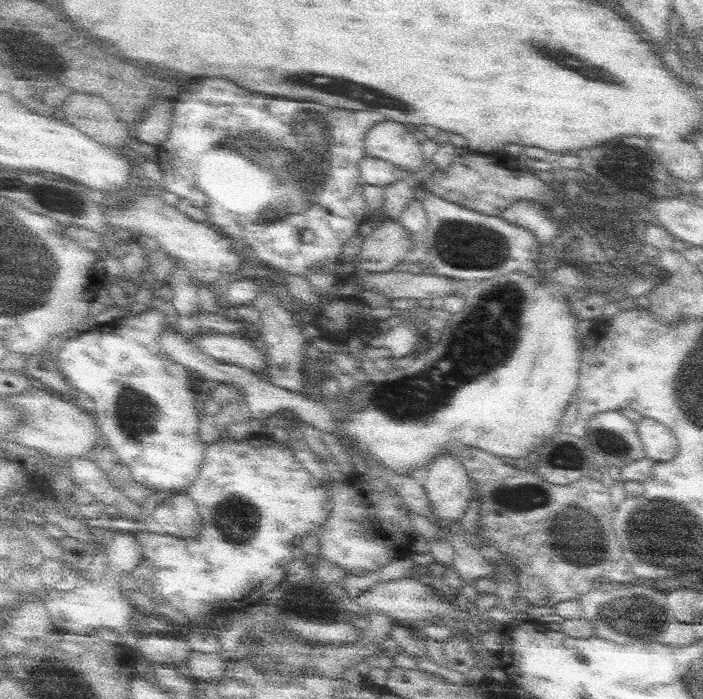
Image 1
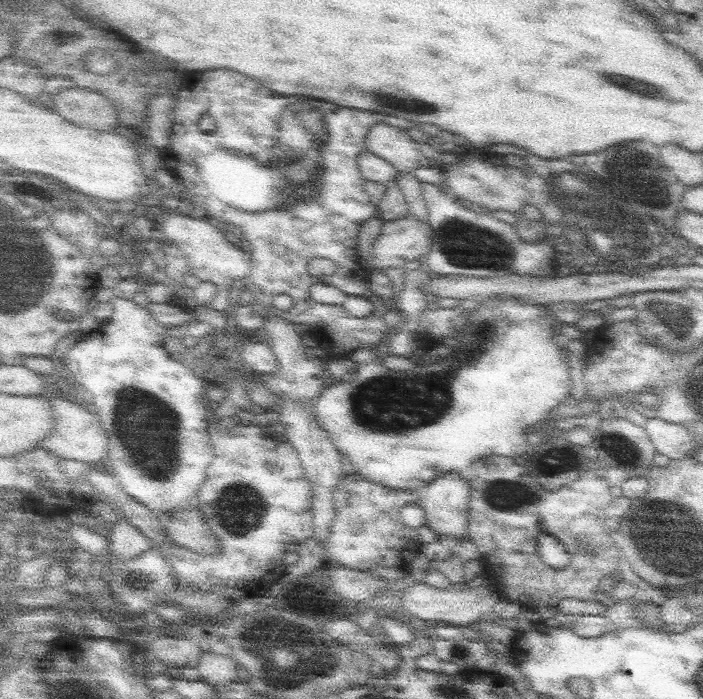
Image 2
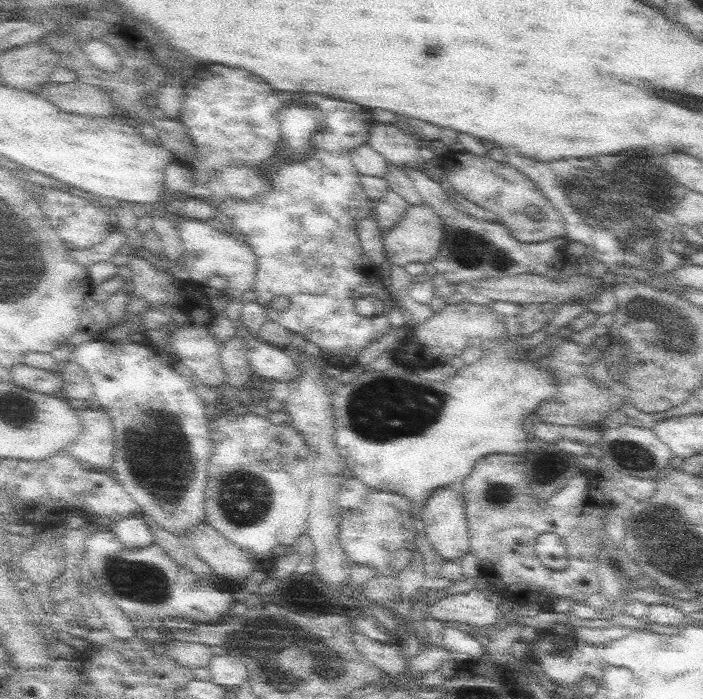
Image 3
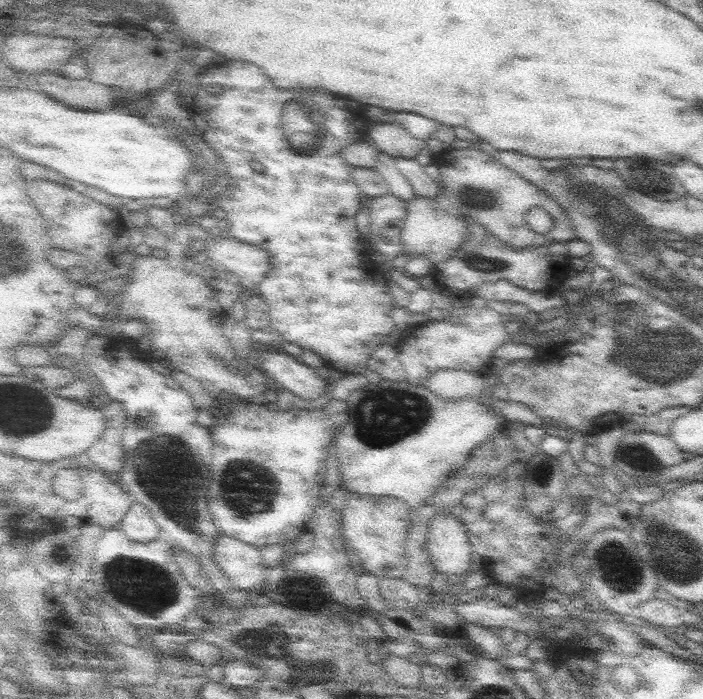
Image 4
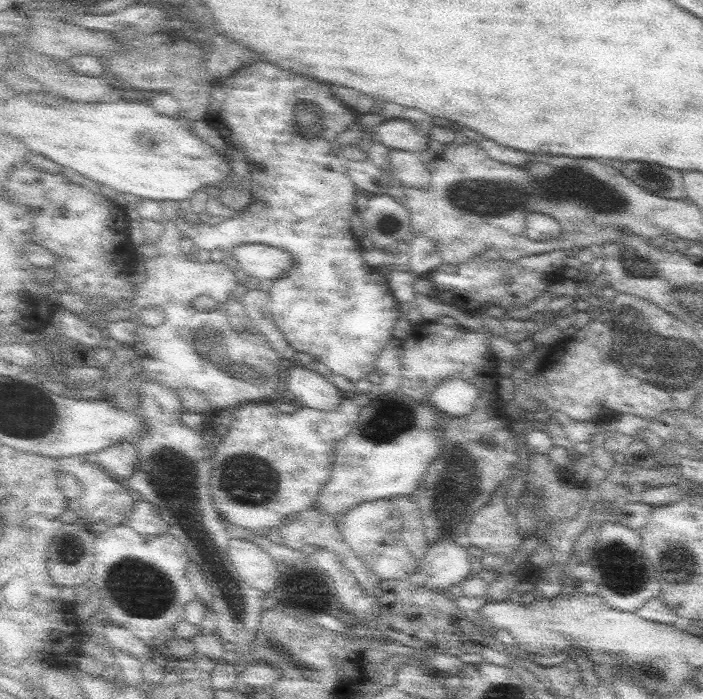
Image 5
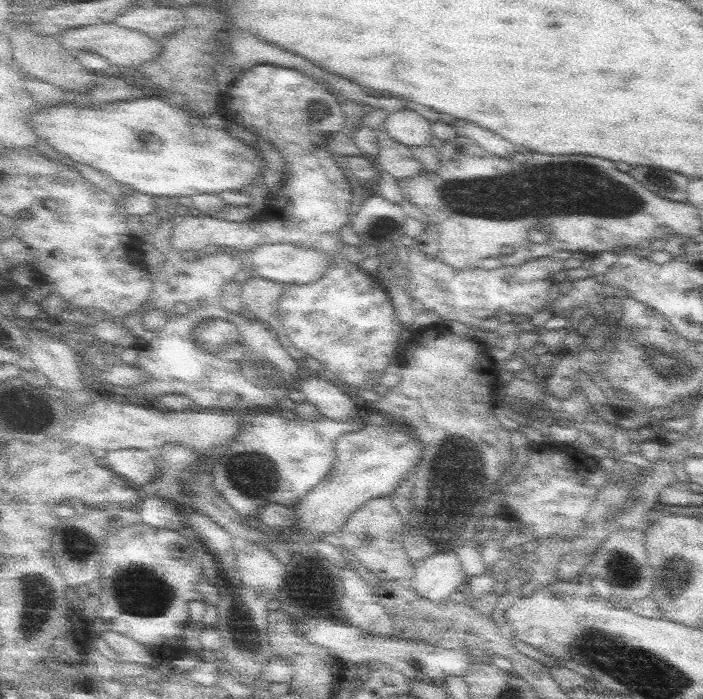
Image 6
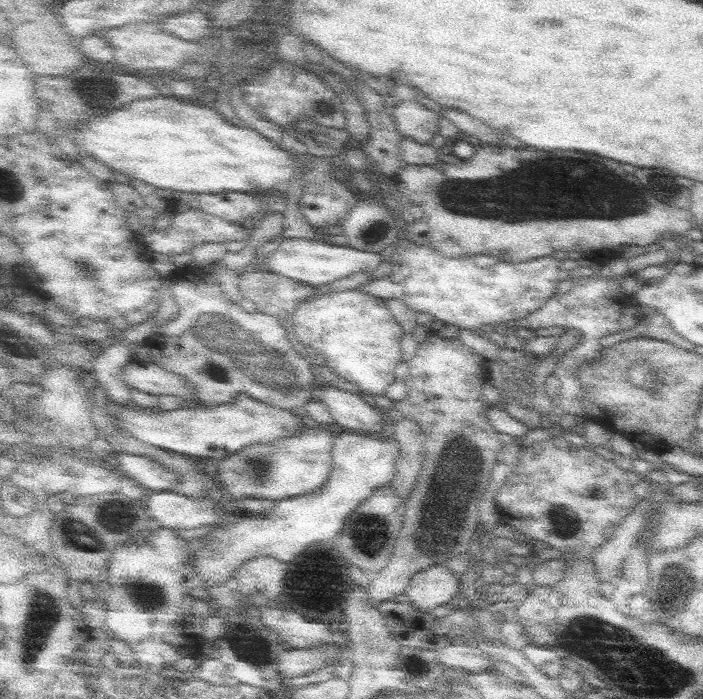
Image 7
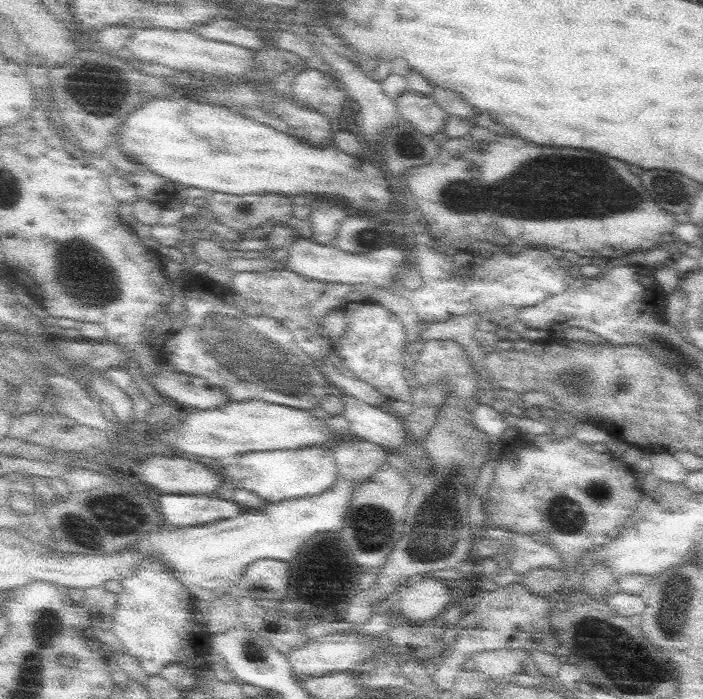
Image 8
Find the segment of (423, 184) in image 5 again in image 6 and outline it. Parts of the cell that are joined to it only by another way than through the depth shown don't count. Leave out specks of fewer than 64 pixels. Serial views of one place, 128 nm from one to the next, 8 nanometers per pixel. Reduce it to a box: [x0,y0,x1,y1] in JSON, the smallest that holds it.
[375,126,424,181]

